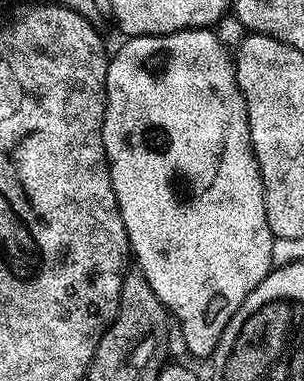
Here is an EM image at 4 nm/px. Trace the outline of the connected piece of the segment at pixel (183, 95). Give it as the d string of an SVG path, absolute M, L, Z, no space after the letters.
M210 28L183 29L180 33L167 33L163 37L127 37L119 50L110 54L107 62L107 102L103 116L103 146L115 198L125 223L127 238L131 244L134 264L149 279L149 287L161 299L168 314L179 324L183 345L195 357L210 358L214 353L229 319L245 303L248 295L271 274L273 268L274 235L265 215L265 191L259 164L251 146L245 99L237 83L235 63L229 49L218 41L218 35Z

